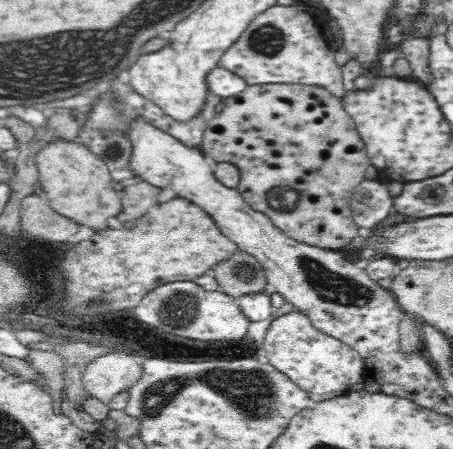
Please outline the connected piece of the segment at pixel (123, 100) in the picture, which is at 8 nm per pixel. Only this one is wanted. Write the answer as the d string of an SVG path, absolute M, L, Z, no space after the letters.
M119 81L113 82L112 89L101 96L89 111L89 121L79 135L79 144L89 150L89 153L95 154L96 158L105 162L105 167L111 175L111 182L115 182L115 190L123 190L123 186L131 186L135 175L128 170L128 152L131 146L127 144L123 137L124 124L129 122L133 117L145 117L147 121L166 134L174 136L187 147L201 147L203 132L207 128L207 122L201 113L191 119L189 122L173 121L163 111L153 104L153 101L143 98L137 94L129 83L125 84Z

